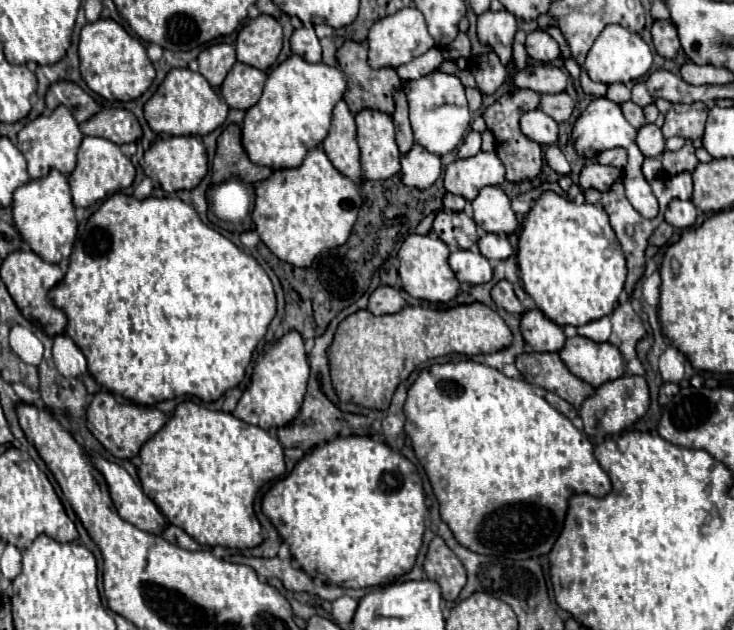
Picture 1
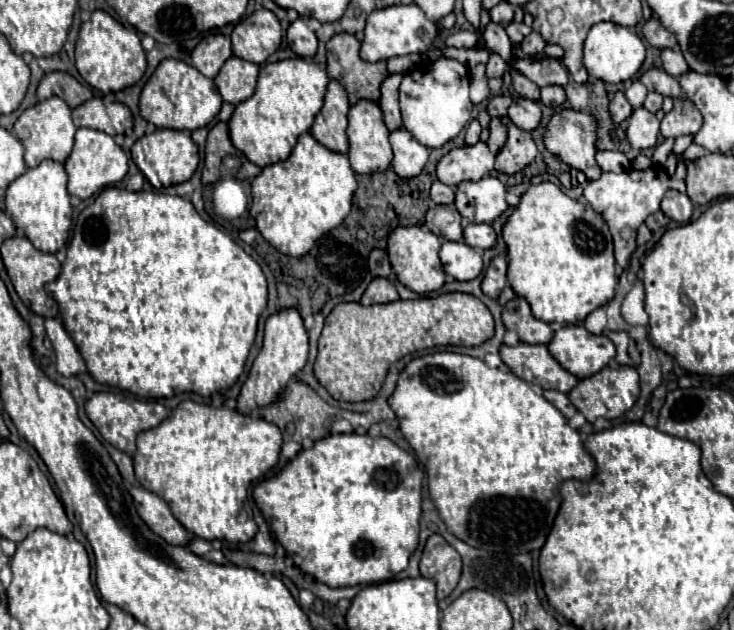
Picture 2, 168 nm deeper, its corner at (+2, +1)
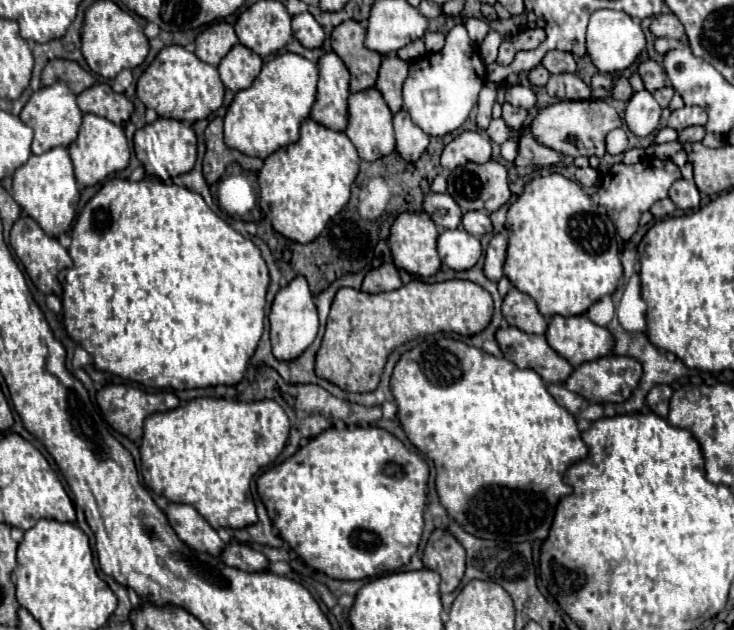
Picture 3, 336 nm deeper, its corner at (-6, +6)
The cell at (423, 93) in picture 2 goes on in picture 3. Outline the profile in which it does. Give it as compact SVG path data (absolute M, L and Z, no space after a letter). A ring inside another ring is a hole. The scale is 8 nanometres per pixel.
M456 24L446 34L446 44L444 44L444 48L440 52L430 54L430 56L422 56L422 58L410 62L410 72L408 72L408 78L404 82L404 108L410 112L412 122L418 128L422 128L426 134L444 136L448 132L454 132L456 128L460 128L464 124L470 110L478 102L478 92L480 92L480 88L482 88L482 84L486 80L482 80L482 76L474 68L474 62L472 62L474 52L476 52L476 48L474 48L466 28L462 24Z

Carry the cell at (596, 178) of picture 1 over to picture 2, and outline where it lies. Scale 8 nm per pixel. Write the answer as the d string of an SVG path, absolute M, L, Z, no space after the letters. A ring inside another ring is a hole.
M564 109L556 113L546 127L546 149L556 153L566 165L582 171L588 181L596 181L602 169L596 163L596 135L592 119L584 113Z

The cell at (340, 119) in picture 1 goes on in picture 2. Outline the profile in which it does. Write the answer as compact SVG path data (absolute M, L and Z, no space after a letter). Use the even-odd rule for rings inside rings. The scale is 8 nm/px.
M330 81L328 93L324 99L322 111L316 115L316 121L310 129L312 137L328 147L330 151L348 153L348 135L346 135L346 125L348 125L348 95L344 93L344 87L338 81Z

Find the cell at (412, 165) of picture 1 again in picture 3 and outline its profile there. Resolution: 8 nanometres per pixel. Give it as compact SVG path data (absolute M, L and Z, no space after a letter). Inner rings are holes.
M406 108L394 114L394 132L398 136L398 154L408 162L418 160L430 142L428 134L410 120Z

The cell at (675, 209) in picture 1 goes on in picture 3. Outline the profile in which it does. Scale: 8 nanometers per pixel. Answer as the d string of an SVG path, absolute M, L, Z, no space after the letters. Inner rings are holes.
M680 178L672 184L670 198L684 212L694 212L694 210L700 208L700 192L698 192L696 184L688 182L684 178Z

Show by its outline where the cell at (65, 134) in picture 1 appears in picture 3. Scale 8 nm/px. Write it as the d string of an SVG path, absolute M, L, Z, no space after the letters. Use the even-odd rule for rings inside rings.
M56 80L52 86L46 86L46 88L42 86L30 96L26 106L22 108L22 122L30 124L34 130L32 152L42 154L42 152L52 150L54 146L70 146L76 140L76 134L82 122L82 112L70 88L62 80Z

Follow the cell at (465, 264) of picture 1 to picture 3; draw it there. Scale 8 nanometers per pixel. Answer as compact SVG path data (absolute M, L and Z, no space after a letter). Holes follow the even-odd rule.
M442 230L438 234L438 254L452 270L468 270L482 256L480 240L466 230Z

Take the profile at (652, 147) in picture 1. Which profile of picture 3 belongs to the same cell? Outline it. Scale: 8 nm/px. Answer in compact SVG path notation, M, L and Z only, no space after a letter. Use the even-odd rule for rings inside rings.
M648 90L634 92L626 102L626 126L636 136L650 136L660 126L662 108Z

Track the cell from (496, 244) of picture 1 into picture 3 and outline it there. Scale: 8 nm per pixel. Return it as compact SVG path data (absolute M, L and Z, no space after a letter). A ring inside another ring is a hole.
M466 212L462 216L462 226L472 236L482 236L492 230L492 222L490 222L488 214L484 214L484 212Z

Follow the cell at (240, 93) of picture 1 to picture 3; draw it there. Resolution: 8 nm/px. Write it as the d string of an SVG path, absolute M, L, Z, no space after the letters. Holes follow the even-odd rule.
M236 44L218 64L220 80L232 92L248 88L252 80L258 76L260 68L262 68L262 58L242 44Z

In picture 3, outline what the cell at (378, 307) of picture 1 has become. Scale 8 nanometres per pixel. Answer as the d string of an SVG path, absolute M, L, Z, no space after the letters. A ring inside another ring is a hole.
M392 262L382 264L382 266L374 268L374 270L370 270L364 276L364 282L362 282L362 290L370 292L370 294L396 290L400 286L402 286L402 282L400 282L400 276L398 276L398 268Z

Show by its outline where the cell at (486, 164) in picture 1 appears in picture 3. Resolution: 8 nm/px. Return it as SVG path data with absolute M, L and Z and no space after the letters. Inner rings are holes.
M462 132L450 144L444 146L440 164L446 170L454 170L456 166L464 166L468 160L472 162L488 162L492 154L490 138L480 132Z

